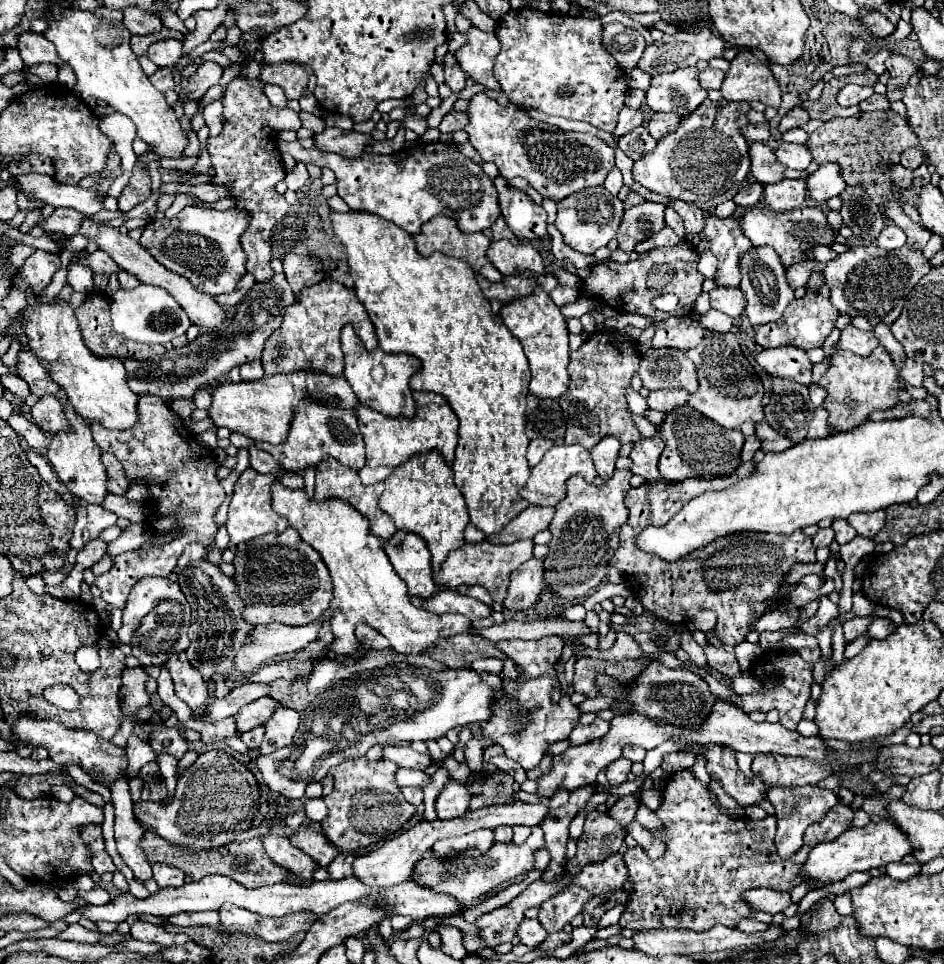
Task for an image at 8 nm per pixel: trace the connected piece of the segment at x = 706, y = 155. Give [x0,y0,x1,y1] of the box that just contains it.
[632,99,750,203]

